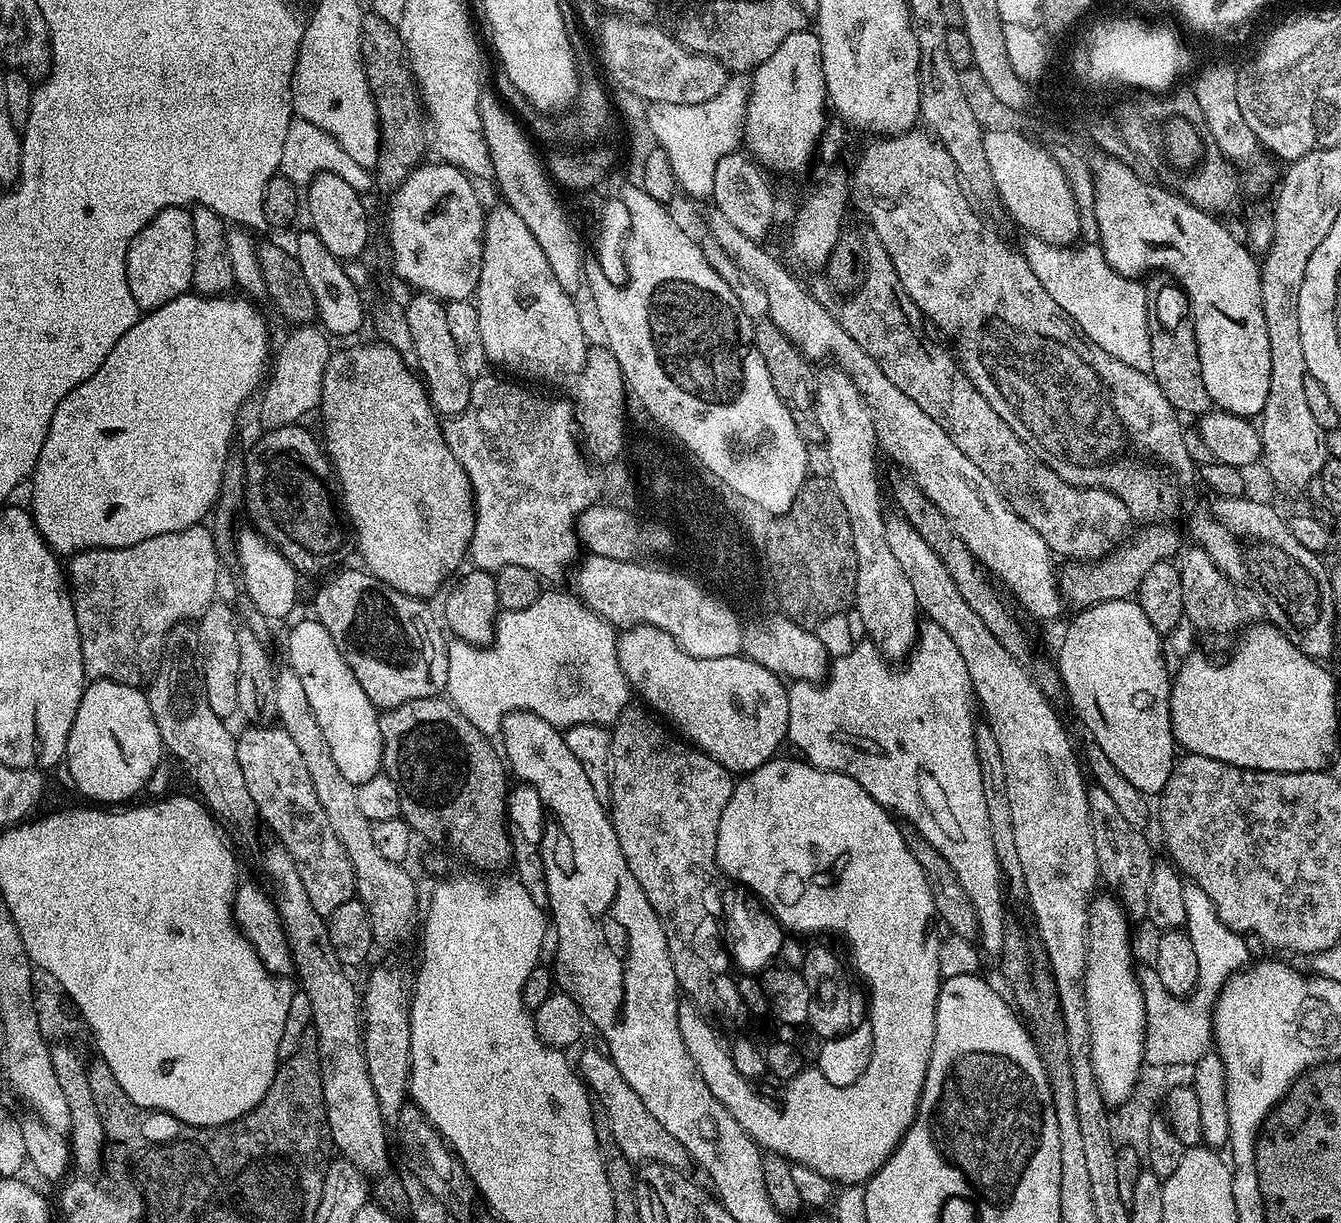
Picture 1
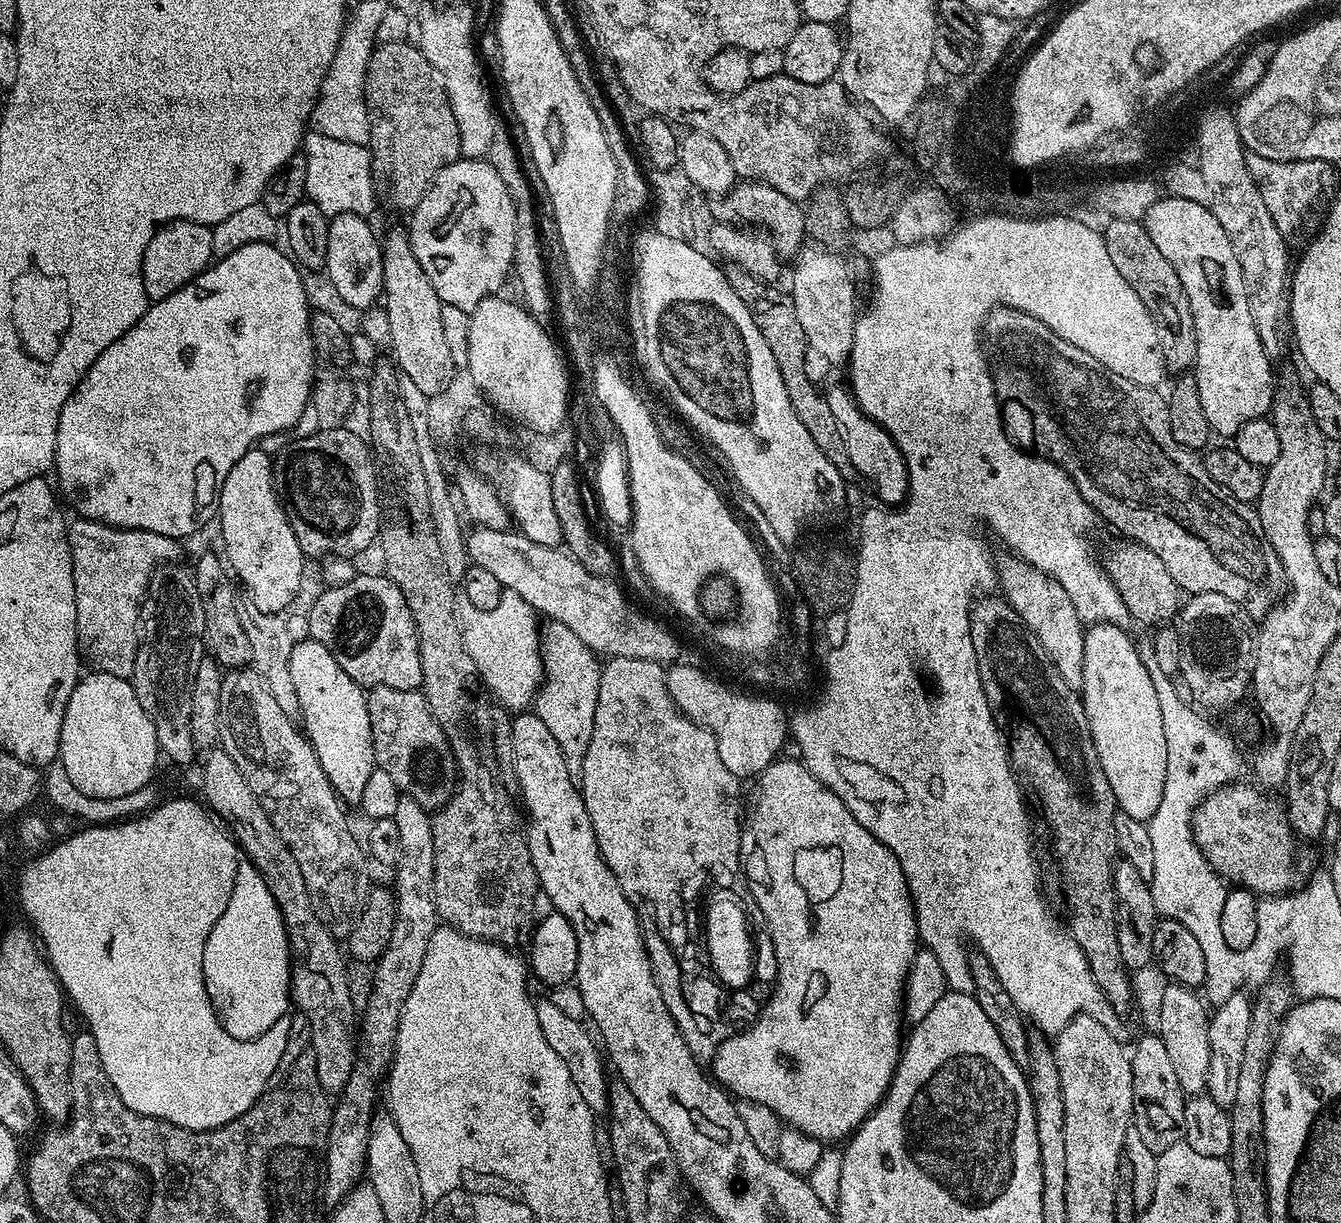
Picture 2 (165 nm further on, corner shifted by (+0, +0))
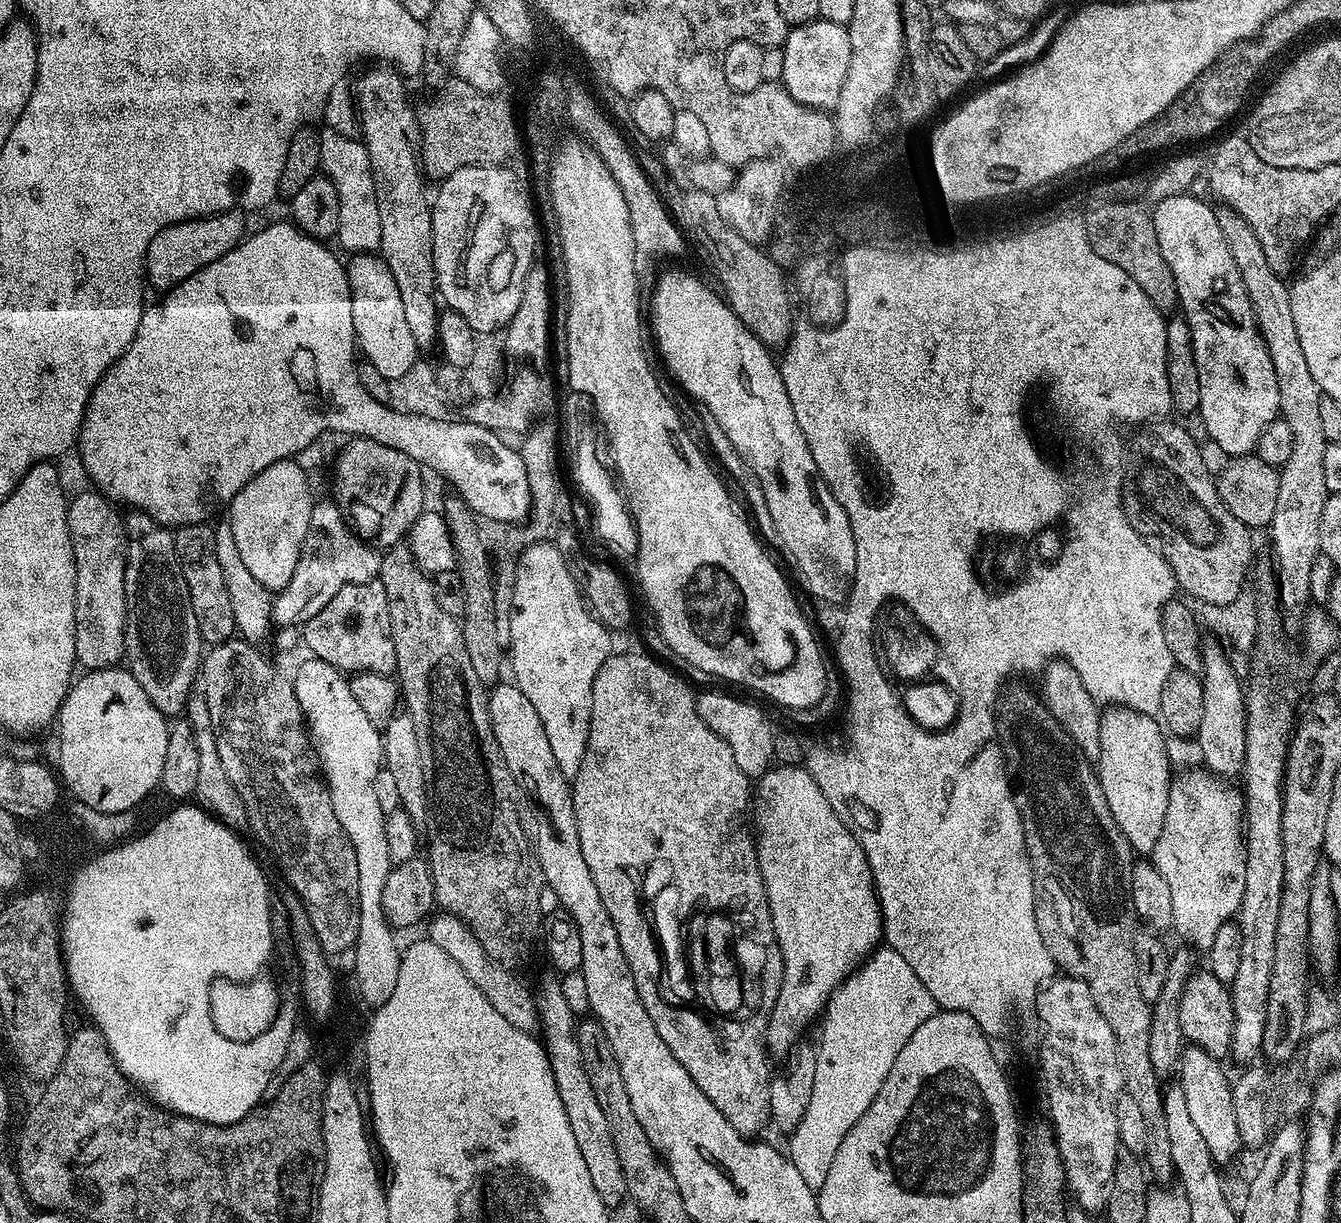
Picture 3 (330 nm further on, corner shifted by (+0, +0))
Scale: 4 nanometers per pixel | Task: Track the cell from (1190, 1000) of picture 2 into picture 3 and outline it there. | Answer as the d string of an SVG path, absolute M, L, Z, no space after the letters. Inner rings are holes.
M1188 1046L1179 1053L1178 1073L1180 1080L1178 1086L1182 1094L1186 1094L1186 1106L1190 1113L1190 1119L1194 1121L1194 1126L1206 1138L1206 1146L1210 1154L1215 1158L1217 1165L1224 1166L1227 1160L1232 1160L1236 1156L1236 1151L1241 1151L1240 1135L1238 1134L1238 1122L1234 1119L1234 1102L1232 1101L1232 1085L1230 1076L1224 1073L1221 1061L1217 1057L1211 1056L1206 1050L1197 1046Z

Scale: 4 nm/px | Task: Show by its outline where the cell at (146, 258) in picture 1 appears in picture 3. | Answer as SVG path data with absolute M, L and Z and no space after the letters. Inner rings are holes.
M243 211L217 212L199 220L183 220L162 229L150 242L144 255L144 270L149 285L171 290L222 254L234 250L245 239Z

